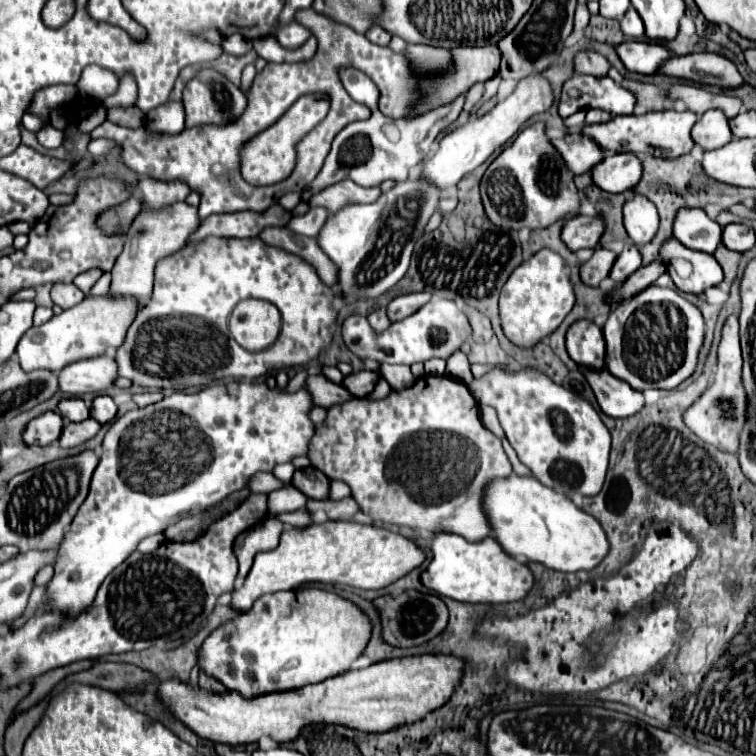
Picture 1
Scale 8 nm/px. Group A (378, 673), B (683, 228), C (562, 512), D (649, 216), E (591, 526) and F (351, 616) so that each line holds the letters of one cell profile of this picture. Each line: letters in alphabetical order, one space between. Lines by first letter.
A
B
C E
D
F

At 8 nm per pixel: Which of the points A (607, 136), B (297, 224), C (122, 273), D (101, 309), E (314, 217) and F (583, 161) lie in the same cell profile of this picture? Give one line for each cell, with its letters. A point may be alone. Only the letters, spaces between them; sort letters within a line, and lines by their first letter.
A
B E
C
D
F

